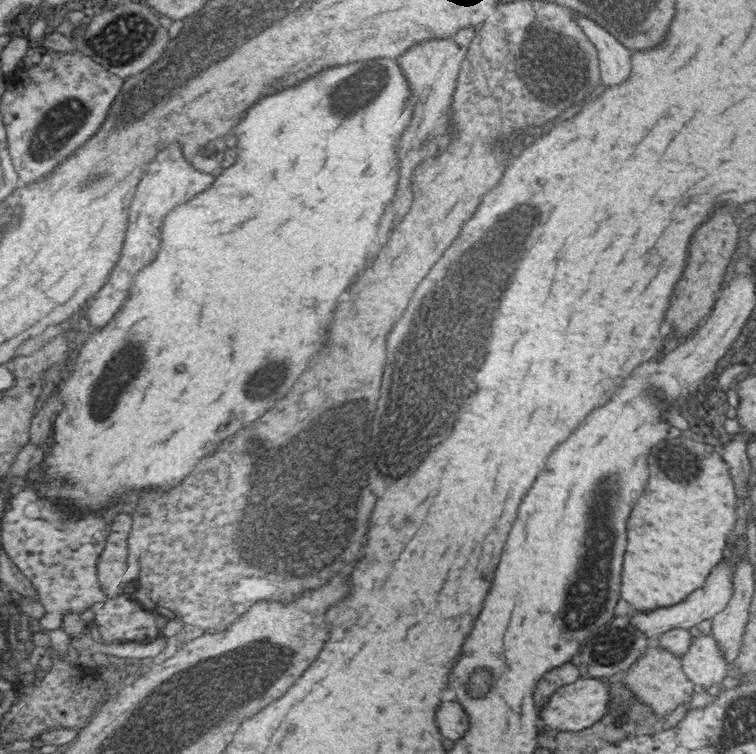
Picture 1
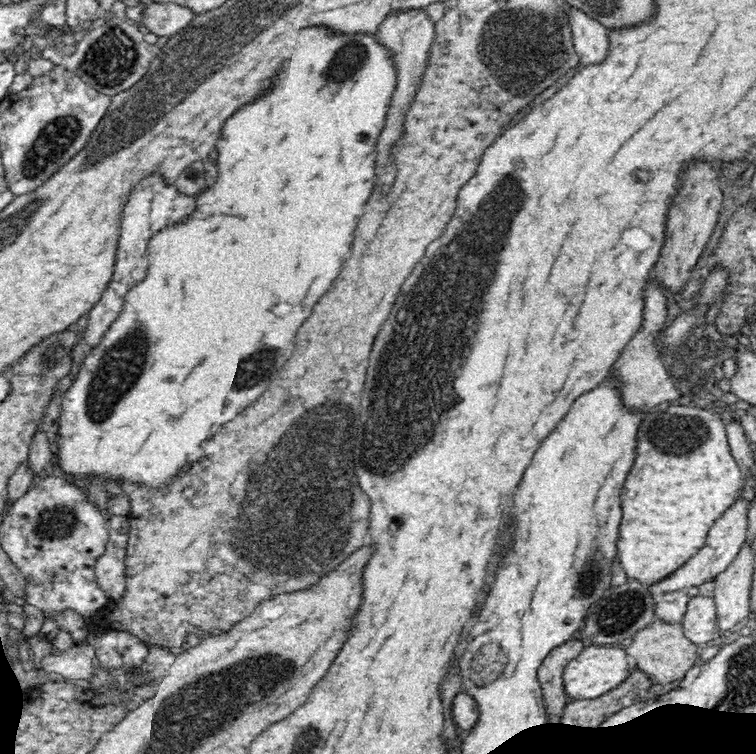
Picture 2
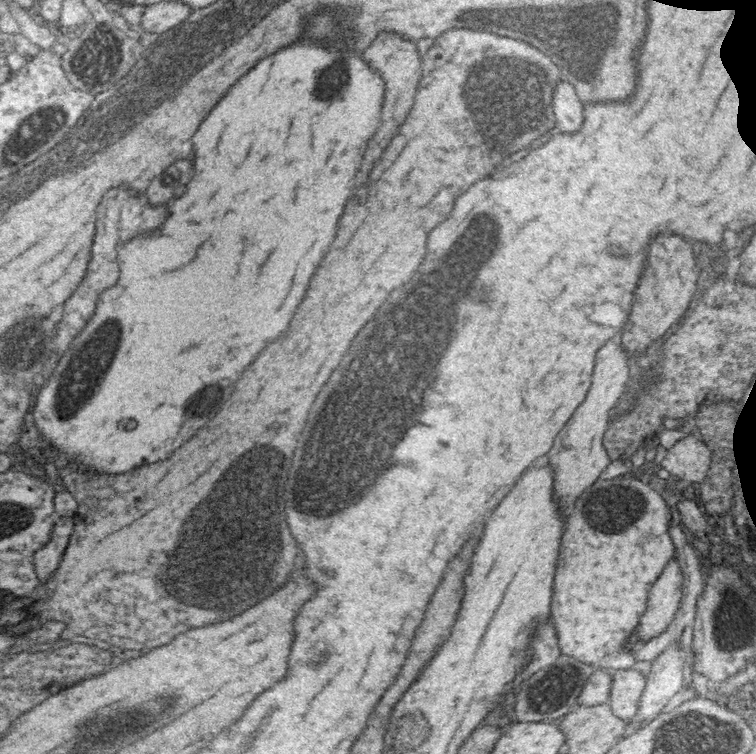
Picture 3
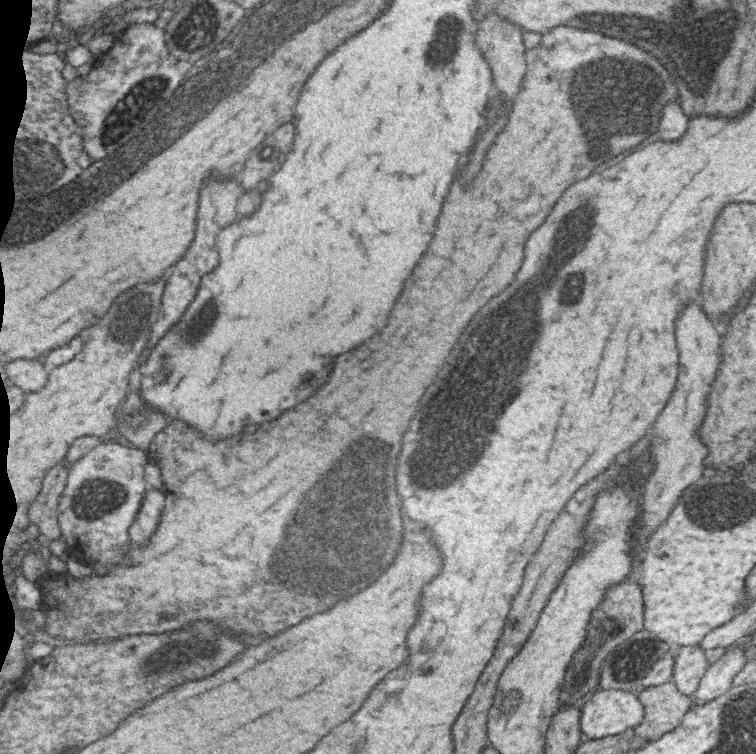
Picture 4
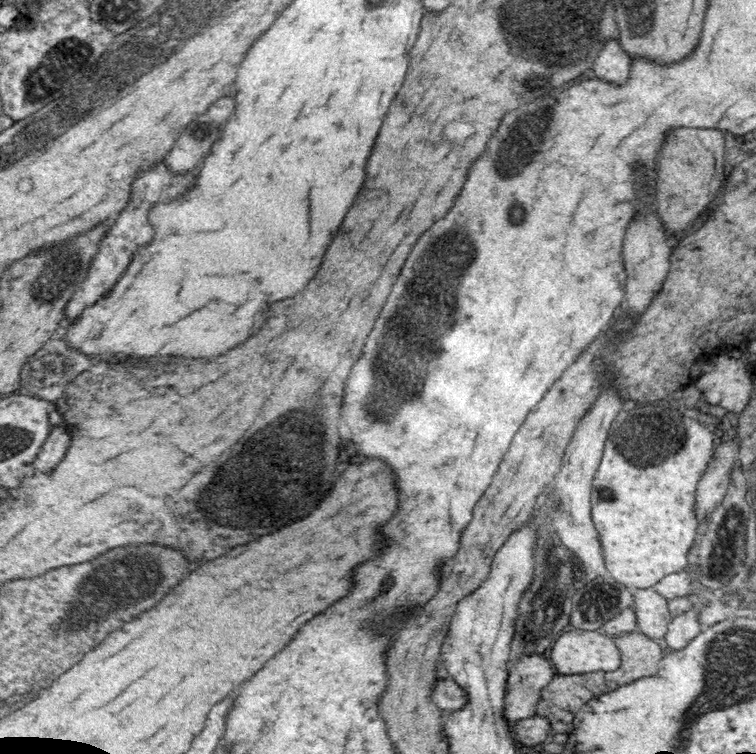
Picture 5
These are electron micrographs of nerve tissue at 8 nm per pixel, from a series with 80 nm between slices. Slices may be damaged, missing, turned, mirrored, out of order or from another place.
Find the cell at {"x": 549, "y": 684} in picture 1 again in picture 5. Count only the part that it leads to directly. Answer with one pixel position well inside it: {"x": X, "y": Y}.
{"x": 528, "y": 676}

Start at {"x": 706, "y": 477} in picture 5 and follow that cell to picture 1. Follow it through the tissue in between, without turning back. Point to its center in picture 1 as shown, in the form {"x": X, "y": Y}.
{"x": 713, "y": 598}

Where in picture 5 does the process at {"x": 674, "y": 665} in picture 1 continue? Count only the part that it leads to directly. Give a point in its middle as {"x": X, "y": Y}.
{"x": 640, "y": 655}

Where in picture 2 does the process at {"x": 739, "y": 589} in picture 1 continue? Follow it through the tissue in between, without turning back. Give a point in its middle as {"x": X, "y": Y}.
{"x": 733, "y": 587}

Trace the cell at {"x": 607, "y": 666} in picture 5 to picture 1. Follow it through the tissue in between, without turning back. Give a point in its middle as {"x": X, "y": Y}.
{"x": 574, "y": 708}

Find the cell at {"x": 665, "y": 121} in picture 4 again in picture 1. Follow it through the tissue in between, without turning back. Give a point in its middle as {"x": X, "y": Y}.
{"x": 615, "y": 59}

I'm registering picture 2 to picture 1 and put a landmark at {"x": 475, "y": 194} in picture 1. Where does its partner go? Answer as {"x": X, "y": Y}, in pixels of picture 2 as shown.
{"x": 446, "y": 186}

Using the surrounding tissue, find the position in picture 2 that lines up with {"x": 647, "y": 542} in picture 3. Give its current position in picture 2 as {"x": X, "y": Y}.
{"x": 718, "y": 472}

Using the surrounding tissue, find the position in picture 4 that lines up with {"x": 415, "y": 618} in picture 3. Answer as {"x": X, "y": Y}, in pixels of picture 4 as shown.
{"x": 512, "y": 588}

